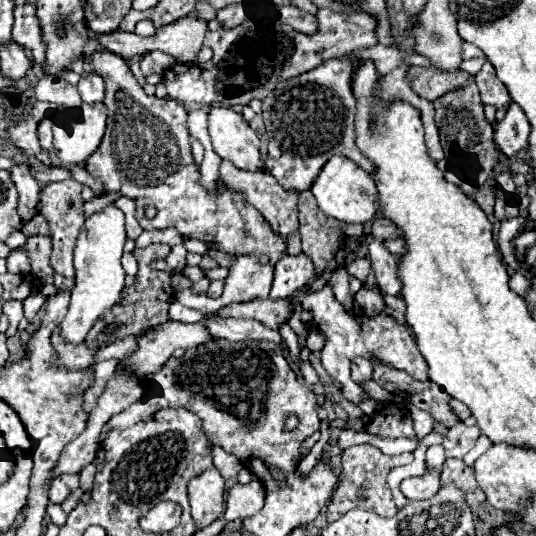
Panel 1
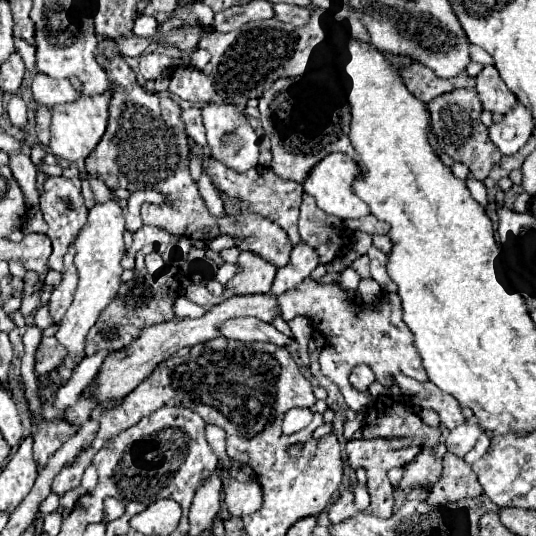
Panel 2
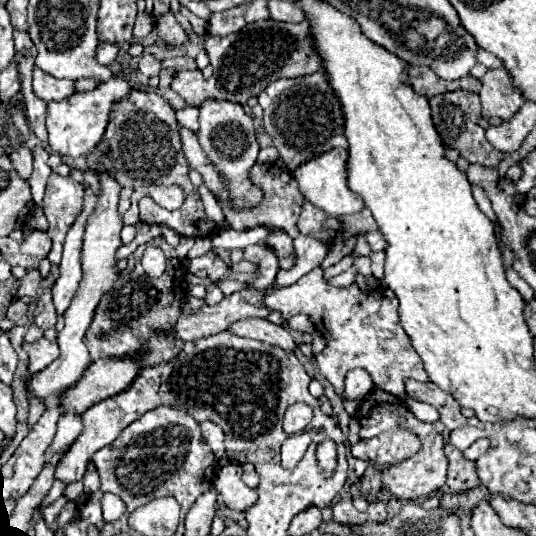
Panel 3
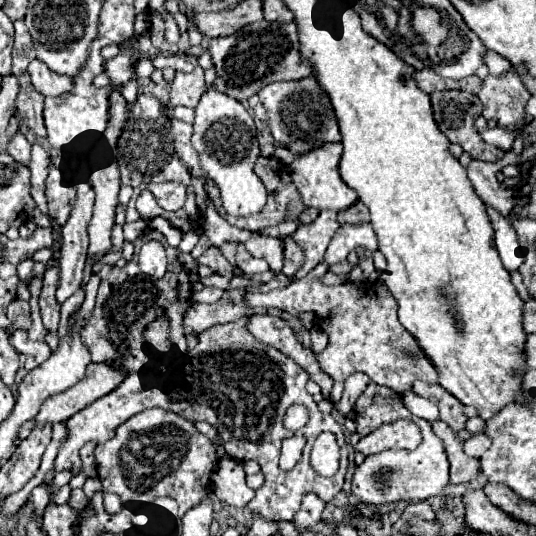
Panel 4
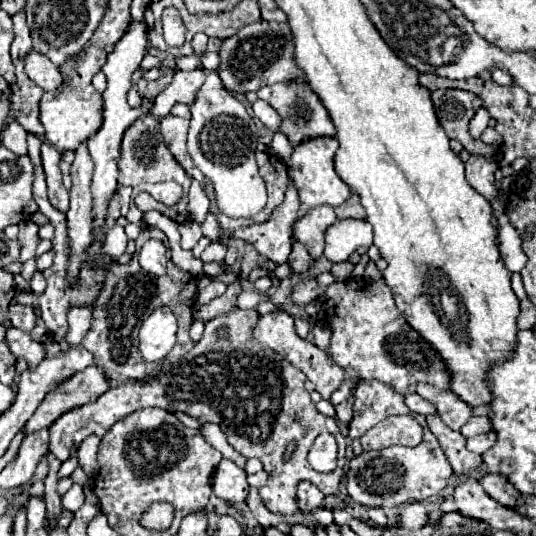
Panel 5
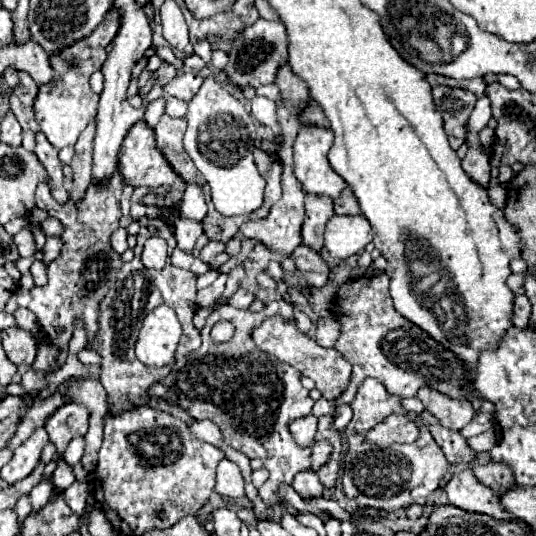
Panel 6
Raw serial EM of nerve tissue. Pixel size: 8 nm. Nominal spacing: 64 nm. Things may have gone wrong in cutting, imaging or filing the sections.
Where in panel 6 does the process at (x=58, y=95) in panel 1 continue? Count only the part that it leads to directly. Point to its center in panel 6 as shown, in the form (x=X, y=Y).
(x=30, y=57)

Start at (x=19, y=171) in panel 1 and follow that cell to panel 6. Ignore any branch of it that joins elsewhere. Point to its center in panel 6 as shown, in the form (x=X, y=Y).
(x=11, y=133)

